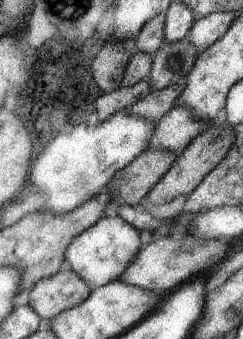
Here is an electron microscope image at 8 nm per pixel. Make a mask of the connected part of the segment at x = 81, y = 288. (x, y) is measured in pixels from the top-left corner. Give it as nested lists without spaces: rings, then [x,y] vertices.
[[[64,268],[34,285],[28,306],[41,320],[50,321],[58,313],[84,303],[90,293],[88,285],[76,273]]]

